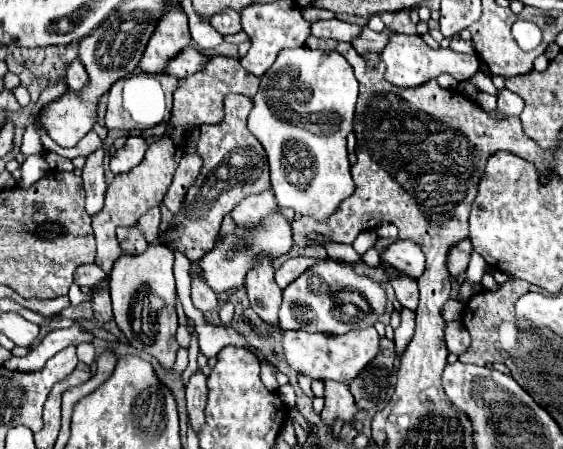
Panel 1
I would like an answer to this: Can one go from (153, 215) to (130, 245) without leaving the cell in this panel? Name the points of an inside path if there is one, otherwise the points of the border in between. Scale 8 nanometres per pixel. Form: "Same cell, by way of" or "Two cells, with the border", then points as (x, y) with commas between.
Two cells, with the border (136, 225), (137, 227), (139, 227), (140, 232), (143, 234), (143, 237), (146, 239), (146, 242), (148, 242), (149, 245)

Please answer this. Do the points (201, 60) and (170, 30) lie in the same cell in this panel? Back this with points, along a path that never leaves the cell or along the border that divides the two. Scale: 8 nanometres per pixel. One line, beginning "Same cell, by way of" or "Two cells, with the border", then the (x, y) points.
Two cells, with the border (167, 73), (168, 62), (170, 60), (173, 60), (182, 50), (185, 50), (188, 46), (194, 45)

